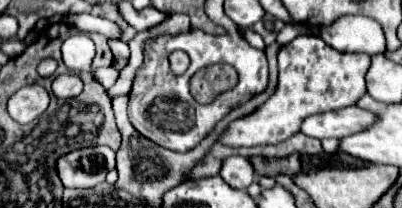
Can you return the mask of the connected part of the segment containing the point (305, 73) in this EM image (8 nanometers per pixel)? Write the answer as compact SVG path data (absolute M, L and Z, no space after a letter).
M300 34L278 52L278 88L254 114L236 120L222 134L226 146L258 146L280 144L300 132L302 120L320 112L330 112L354 106L366 94L364 76L370 66L370 56L364 53L342 53L328 46L318 36Z

